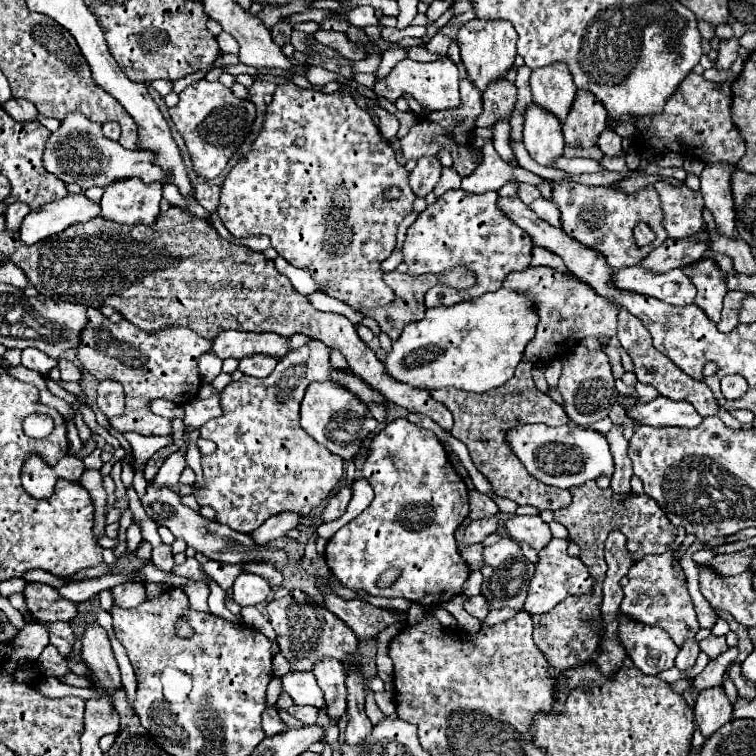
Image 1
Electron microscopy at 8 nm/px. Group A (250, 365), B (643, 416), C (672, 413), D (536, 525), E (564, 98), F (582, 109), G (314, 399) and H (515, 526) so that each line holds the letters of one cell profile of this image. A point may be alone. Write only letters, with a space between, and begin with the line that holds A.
A
B C
D H
E
F
G

